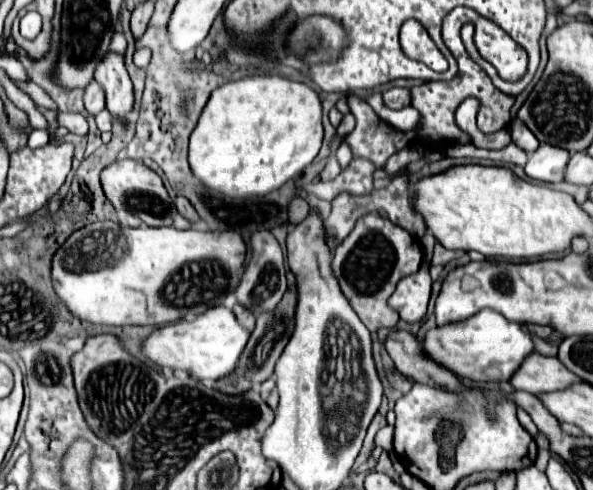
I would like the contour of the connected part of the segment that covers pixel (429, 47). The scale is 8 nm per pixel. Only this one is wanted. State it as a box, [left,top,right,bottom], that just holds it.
[401,19,447,71]

